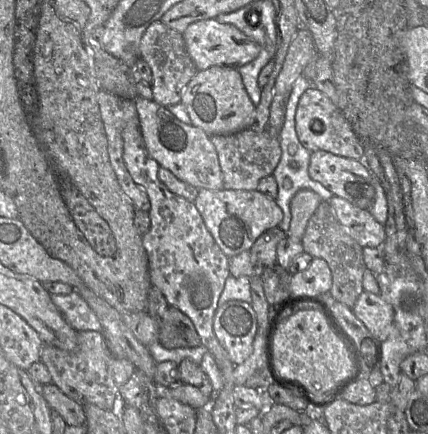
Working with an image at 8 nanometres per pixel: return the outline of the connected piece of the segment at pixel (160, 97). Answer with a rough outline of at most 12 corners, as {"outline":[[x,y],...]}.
{"outline":[[161,20],[141,38],[153,100],[181,103],[198,72],[183,33]]}

